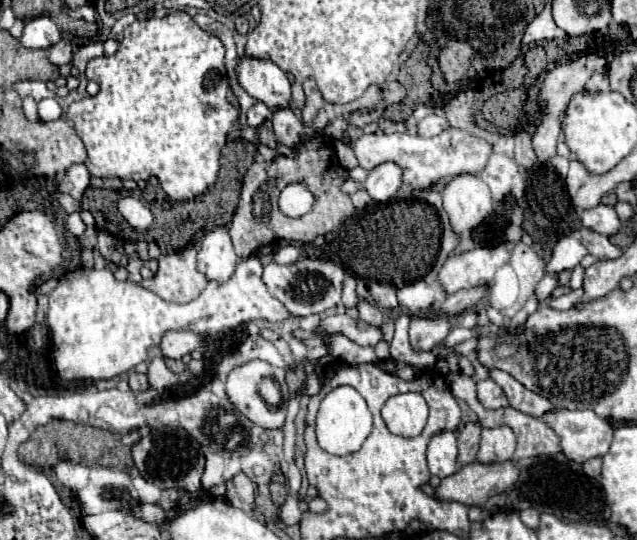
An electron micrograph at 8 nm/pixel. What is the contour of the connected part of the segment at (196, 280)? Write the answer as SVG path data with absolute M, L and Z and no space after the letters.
M187 246L185 250L169 256L161 256L158 259L157 276L153 280L143 280L141 284L159 294L163 300L177 304L195 300L207 286L205 276L197 272L195 256L195 246Z

